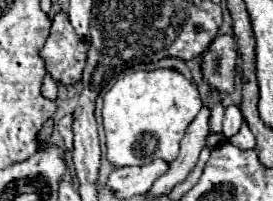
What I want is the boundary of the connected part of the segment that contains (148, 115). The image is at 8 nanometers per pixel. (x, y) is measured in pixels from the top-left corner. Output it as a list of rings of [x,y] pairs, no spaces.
[[[174,69],[132,71],[116,79],[104,95],[102,125],[106,133],[106,157],[114,167],[148,165],[156,159],[174,161],[186,127],[202,107],[202,99],[190,79]]]

